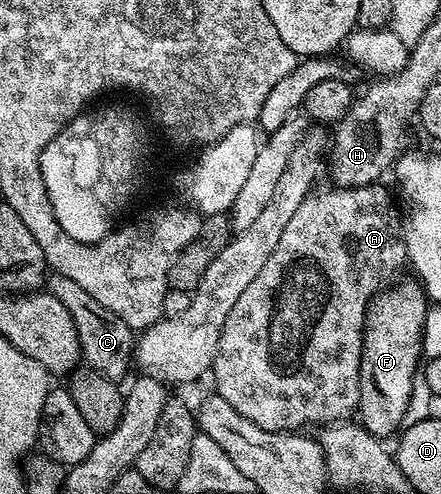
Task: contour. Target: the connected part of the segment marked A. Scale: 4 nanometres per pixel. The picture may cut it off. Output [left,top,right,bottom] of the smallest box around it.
[211,184,407,432]

